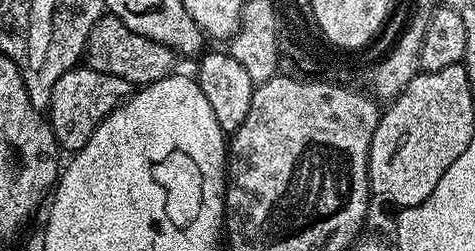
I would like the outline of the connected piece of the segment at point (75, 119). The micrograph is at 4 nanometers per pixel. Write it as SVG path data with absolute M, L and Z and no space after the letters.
M79 66L60 74L56 86L52 86L52 98L48 109L50 129L58 140L59 149L73 154L92 138L96 126L104 122L104 118L119 104L128 99L132 85L124 82L124 78L116 78L112 74L100 74L96 70Z

